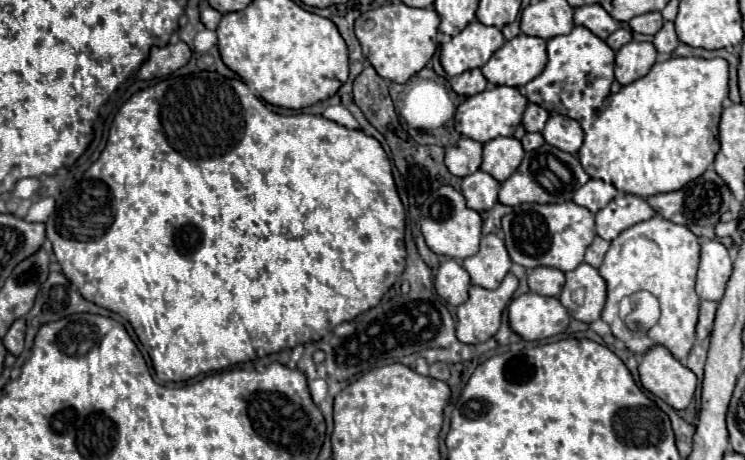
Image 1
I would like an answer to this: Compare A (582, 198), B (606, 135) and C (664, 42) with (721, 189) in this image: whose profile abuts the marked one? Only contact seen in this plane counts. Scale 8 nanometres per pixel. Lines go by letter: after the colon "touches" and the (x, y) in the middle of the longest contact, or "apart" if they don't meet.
A: apart
B: touches (679, 188)
C: apart

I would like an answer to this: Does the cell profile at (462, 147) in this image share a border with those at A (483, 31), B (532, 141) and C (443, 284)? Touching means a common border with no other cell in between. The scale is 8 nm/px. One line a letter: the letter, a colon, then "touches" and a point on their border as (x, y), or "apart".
A: apart
B: apart
C: apart

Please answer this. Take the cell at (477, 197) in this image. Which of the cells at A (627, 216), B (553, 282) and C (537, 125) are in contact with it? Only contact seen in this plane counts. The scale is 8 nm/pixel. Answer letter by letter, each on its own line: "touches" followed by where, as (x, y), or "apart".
A: apart
B: apart
C: apart

